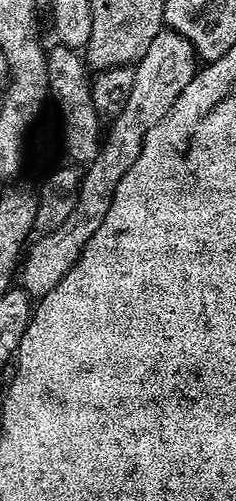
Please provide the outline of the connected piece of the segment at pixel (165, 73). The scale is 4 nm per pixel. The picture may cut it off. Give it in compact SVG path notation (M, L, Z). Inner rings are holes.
M162 29L154 37L151 45L147 45L147 53L138 59L133 67L131 93L121 110L112 116L110 125L104 132L101 147L97 156L84 168L85 176L77 187L75 209L67 213L63 225L51 233L36 238L28 244L19 267L19 283L30 296L46 295L79 261L87 241L95 237L95 229L103 225L103 217L107 217L107 209L111 209L111 197L115 197L115 185L123 181L123 173L139 157L139 149L143 145L145 135L175 105L175 97L191 81L191 77L199 70L199 60L193 47L179 33Z

